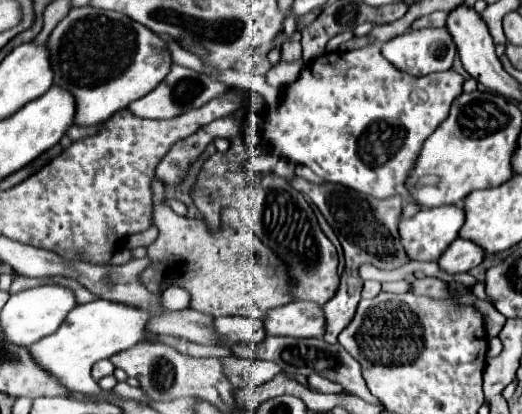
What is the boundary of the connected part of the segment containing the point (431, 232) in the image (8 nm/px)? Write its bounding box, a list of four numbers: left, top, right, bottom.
[398,205,464,261]

